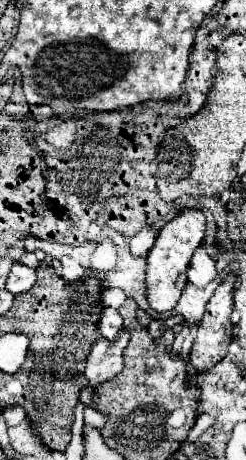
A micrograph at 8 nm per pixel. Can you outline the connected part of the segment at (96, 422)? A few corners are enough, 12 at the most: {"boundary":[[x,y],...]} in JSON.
{"boundary":[[85,408],[85,424],[101,430],[107,422],[99,410]]}

